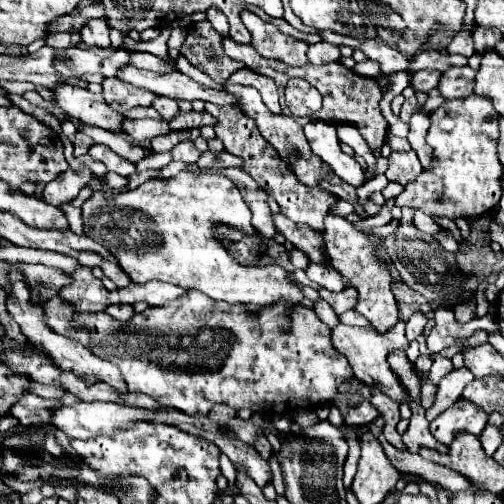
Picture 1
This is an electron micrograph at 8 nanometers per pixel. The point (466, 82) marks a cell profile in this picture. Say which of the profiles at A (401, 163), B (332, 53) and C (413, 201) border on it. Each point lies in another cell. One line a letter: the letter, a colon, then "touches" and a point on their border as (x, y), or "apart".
A: apart
B: apart
C: touches (459, 98)

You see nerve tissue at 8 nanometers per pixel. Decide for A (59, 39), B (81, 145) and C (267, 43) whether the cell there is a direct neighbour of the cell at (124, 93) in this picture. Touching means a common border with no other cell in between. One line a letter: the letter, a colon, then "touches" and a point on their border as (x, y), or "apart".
A: apart
B: apart
C: apart

